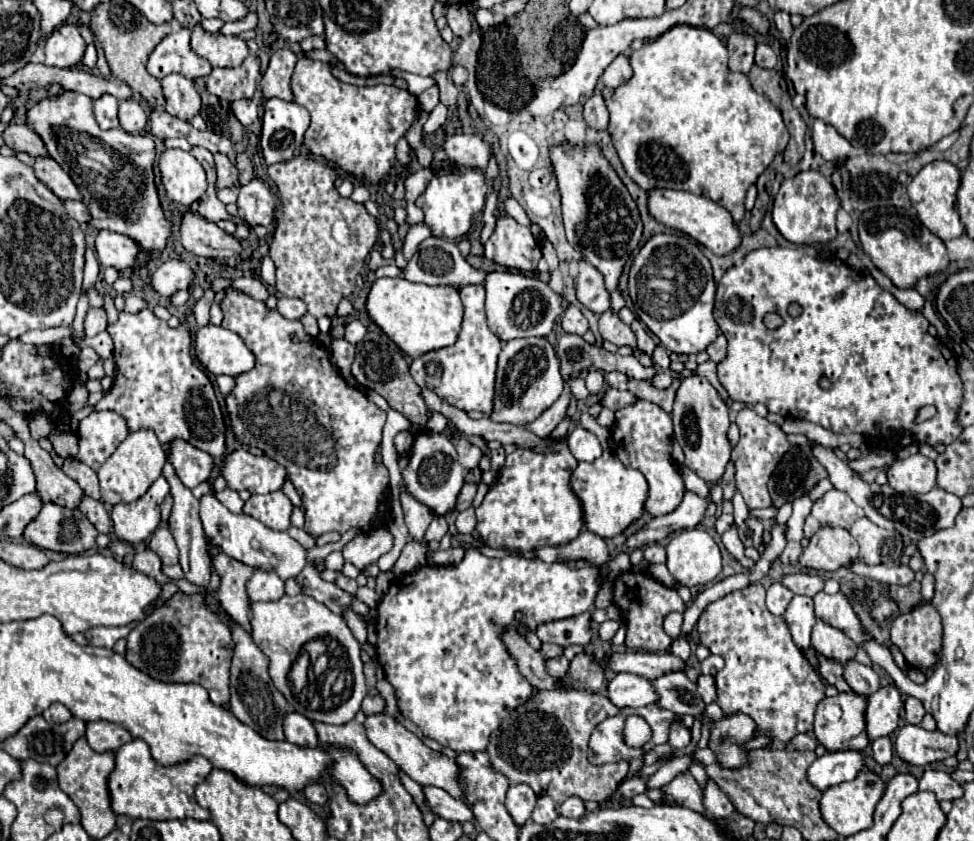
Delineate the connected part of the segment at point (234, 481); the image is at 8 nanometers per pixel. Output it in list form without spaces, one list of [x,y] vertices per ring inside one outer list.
[[[238,448],[232,454],[228,454],[220,464],[220,474],[226,478],[228,488],[236,492],[242,492],[244,488],[250,494],[268,494],[268,492],[280,490],[286,480],[286,470],[278,462],[272,462],[272,458],[266,458],[266,456],[254,456],[246,448]]]

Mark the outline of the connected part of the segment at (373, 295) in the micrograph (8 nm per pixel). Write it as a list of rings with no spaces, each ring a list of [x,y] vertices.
[[[378,278],[368,294],[366,300],[366,310],[370,314],[370,318],[374,320],[376,326],[380,326],[380,330],[408,356],[418,358],[426,352],[438,350],[438,348],[446,348],[452,342],[456,342],[458,332],[460,332],[460,322],[462,322],[462,302],[460,296],[456,292],[456,288],[452,286],[428,286],[428,284],[416,284],[416,282],[408,282],[404,278]]]

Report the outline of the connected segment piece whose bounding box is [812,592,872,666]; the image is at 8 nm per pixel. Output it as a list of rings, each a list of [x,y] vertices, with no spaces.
[[[820,592],[820,594],[816,594],[812,598],[812,602],[814,602],[814,614],[816,614],[816,618],[824,620],[826,624],[830,624],[830,626],[842,630],[846,636],[850,636],[858,644],[856,660],[860,664],[864,664],[864,666],[872,666],[872,660],[868,658],[868,654],[860,646],[868,638],[862,634],[862,624],[858,620],[852,604],[848,602],[848,598],[842,592],[838,592],[834,596]]]

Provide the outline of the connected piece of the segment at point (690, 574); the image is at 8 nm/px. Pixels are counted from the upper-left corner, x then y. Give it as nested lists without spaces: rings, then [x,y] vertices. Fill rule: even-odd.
[[[702,528],[676,532],[666,552],[672,578],[688,588],[708,584],[722,572],[720,548]]]

